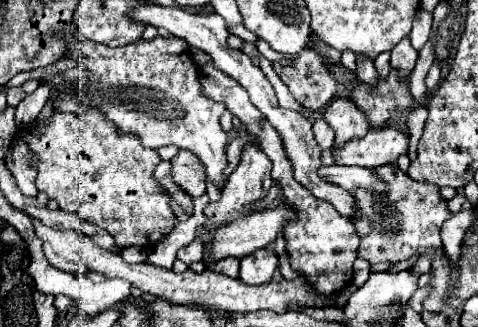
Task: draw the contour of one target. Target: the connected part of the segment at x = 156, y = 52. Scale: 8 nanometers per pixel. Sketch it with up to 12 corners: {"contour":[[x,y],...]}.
{"contour":[[64,38],[78,66],[56,108],[96,106],[146,148],[194,152],[224,186],[226,108],[200,92],[184,40],[108,48]]}

